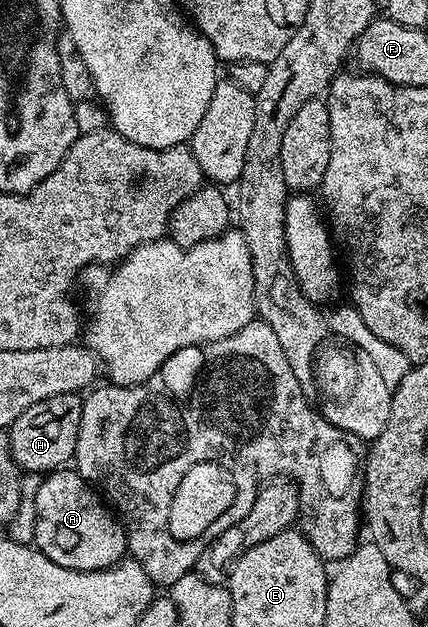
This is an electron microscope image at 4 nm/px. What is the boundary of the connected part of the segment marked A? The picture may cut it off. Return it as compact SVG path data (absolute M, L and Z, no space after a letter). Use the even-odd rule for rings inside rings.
M72 467L58 468L42 479L35 497L35 547L38 552L44 552L59 566L77 568L80 572L94 572L104 568L112 568L121 563L127 556L127 541L125 529L119 526L116 519L109 520L108 512L101 506L103 500L100 495L93 496L94 489L87 486L86 481L80 479Z

